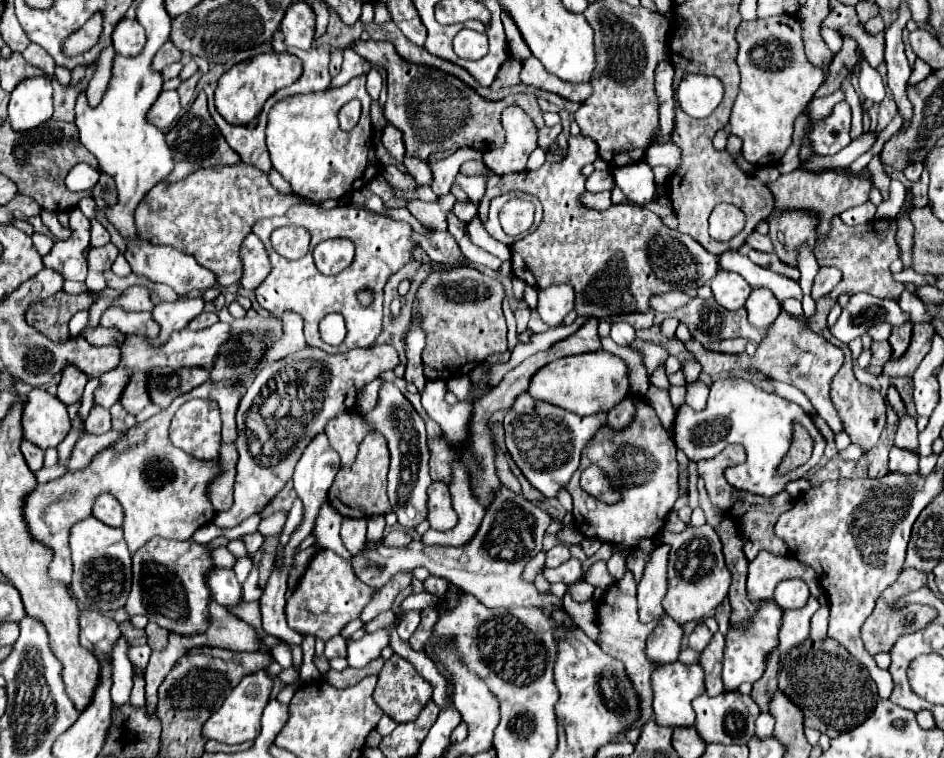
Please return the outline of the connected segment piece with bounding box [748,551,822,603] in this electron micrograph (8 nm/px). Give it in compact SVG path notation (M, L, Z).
M760 551L758 557L750 563L748 571L748 599L752 603L772 599L774 589L784 579L802 579L810 587L810 593L814 597L820 597L820 581L812 567L796 561L792 555L776 557L768 551Z

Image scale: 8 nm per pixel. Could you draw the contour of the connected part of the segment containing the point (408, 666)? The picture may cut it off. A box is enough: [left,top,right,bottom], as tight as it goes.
[374,653,432,723]

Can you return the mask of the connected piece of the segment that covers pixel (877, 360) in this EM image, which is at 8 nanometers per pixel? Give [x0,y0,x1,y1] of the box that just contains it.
[871,341,892,367]

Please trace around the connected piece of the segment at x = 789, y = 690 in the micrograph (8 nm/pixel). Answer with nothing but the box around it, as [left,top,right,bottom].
[778,637,878,737]

